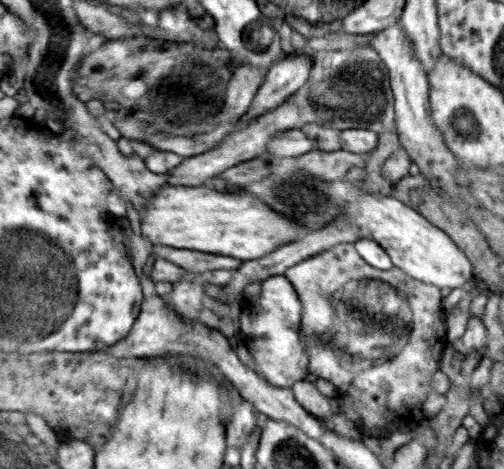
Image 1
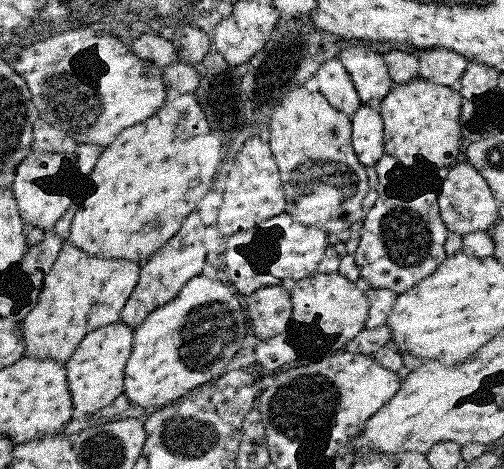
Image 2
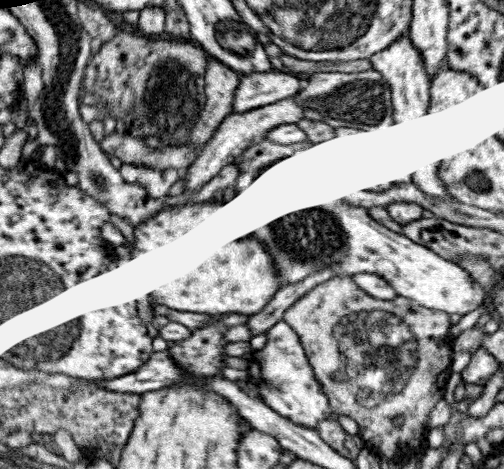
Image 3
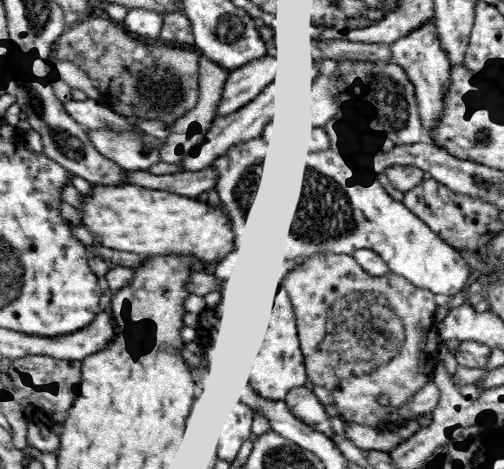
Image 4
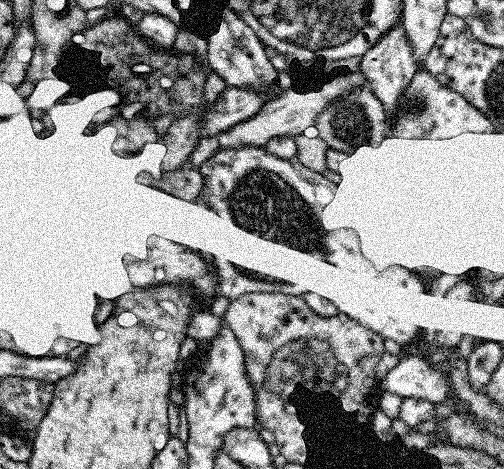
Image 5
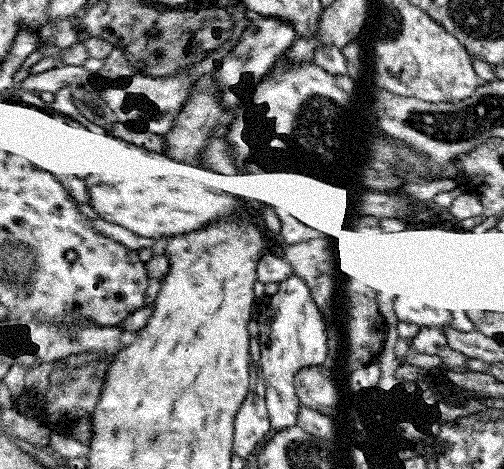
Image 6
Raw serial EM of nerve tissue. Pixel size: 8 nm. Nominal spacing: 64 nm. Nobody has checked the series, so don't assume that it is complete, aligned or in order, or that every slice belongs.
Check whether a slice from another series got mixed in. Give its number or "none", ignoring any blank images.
2

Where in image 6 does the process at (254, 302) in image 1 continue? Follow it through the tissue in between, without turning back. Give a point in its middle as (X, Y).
(288, 328)

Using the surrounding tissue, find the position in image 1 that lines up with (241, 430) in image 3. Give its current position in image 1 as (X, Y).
(228, 398)

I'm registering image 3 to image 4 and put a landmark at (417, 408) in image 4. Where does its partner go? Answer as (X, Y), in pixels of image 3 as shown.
(427, 428)

